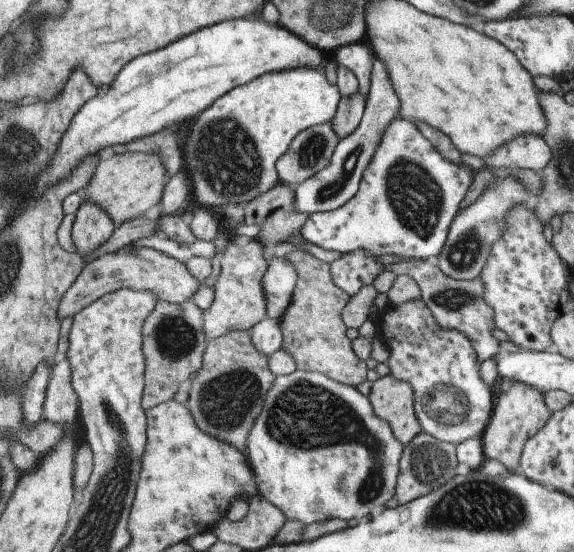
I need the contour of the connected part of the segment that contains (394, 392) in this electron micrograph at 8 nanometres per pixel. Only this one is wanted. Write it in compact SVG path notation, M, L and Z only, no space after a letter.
M391 375L379 377L370 386L367 400L375 416L390 426L392 435L402 445L413 440L420 426L413 412L412 388Z

